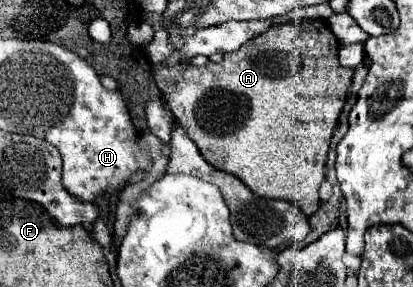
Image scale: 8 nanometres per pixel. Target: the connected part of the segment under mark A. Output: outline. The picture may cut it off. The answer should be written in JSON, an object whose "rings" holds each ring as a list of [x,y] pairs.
{"rings":[[[298,20],[270,26],[270,30],[252,38],[236,52],[224,54],[220,64],[208,64],[206,68],[152,64],[152,74],[176,122],[182,128],[186,126],[188,138],[198,146],[204,160],[218,170],[234,174],[256,194],[290,200],[310,216],[320,206],[318,188],[324,180],[330,138],[354,74],[352,68],[340,66],[336,58],[338,48],[340,42],[326,20]]]}

